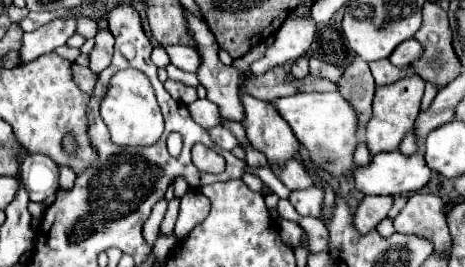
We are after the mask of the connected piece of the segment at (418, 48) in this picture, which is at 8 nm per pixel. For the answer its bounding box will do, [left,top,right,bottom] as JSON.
[390,39,424,69]

